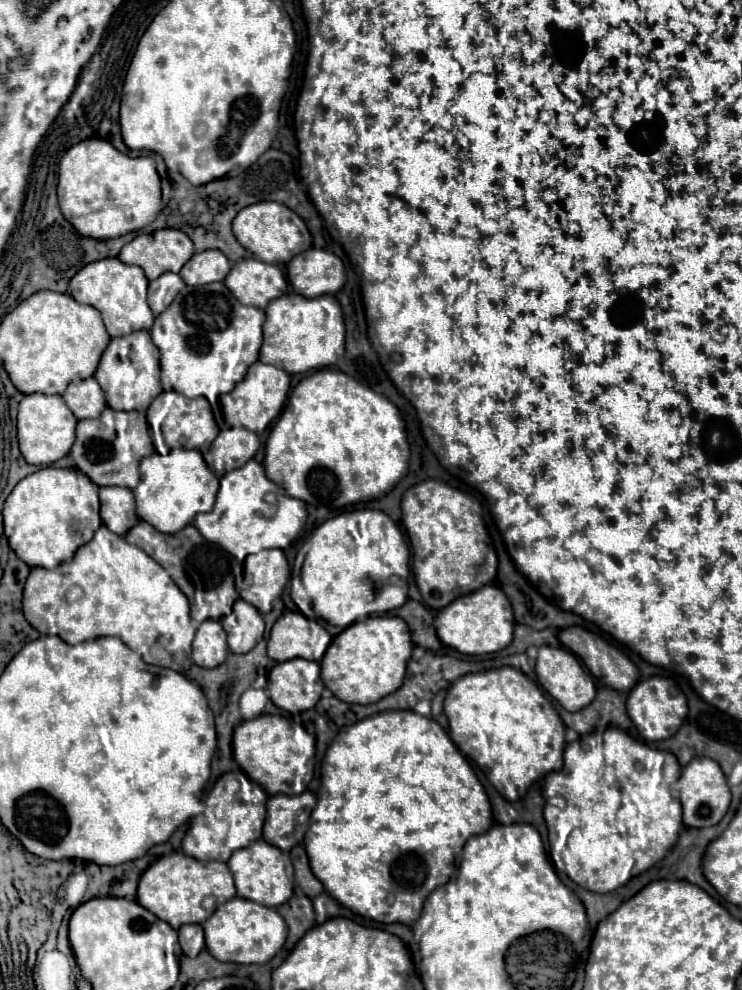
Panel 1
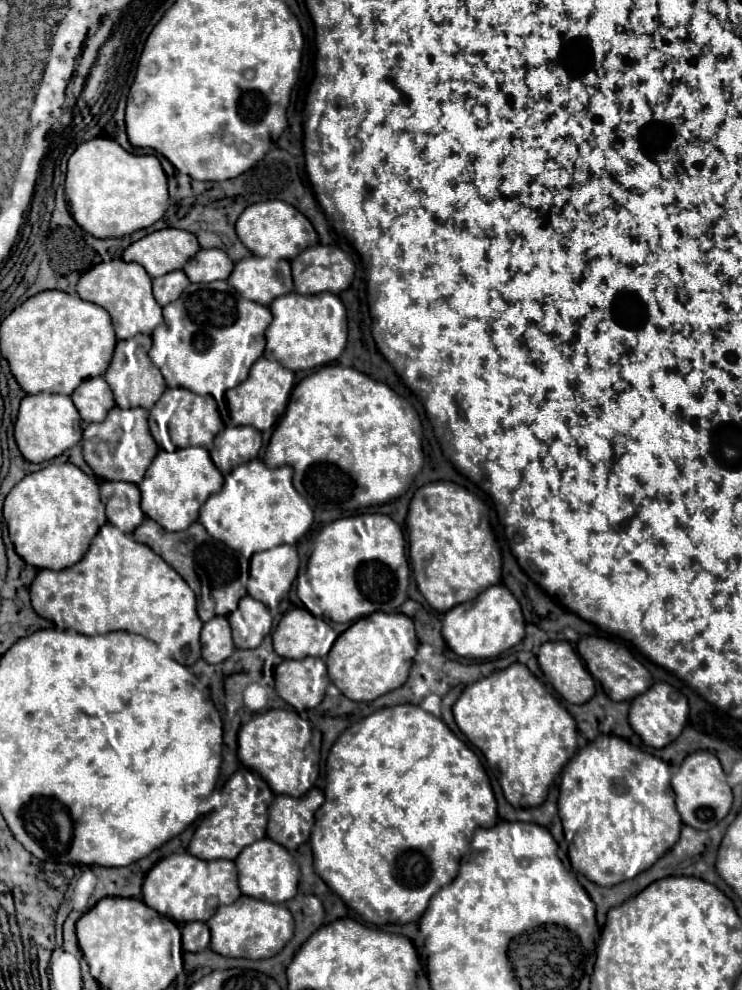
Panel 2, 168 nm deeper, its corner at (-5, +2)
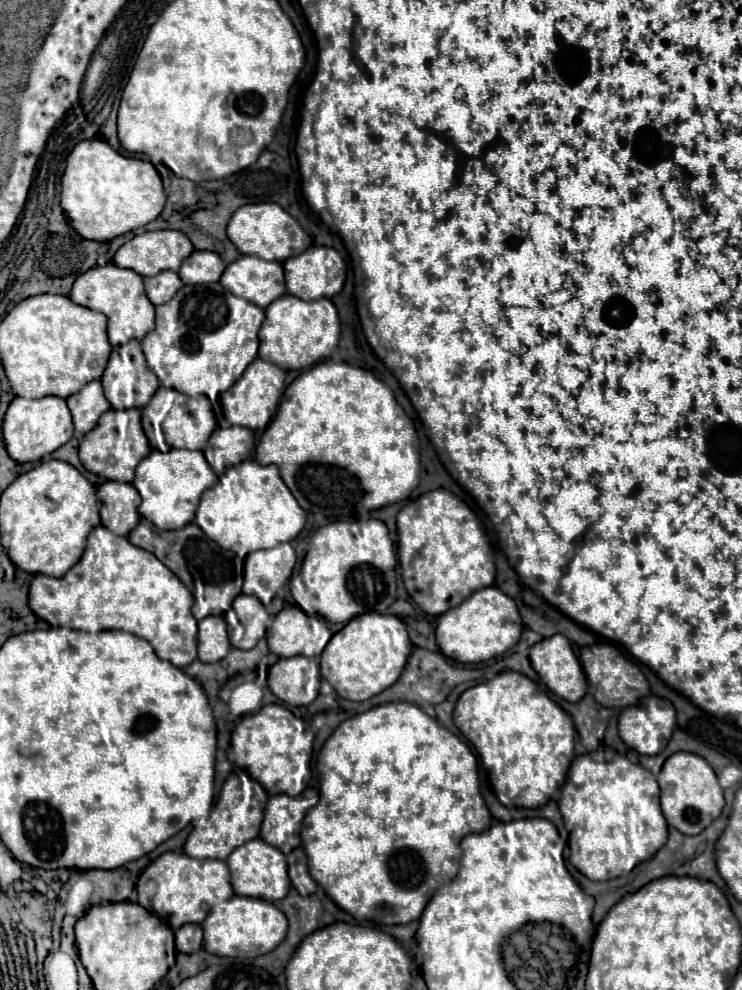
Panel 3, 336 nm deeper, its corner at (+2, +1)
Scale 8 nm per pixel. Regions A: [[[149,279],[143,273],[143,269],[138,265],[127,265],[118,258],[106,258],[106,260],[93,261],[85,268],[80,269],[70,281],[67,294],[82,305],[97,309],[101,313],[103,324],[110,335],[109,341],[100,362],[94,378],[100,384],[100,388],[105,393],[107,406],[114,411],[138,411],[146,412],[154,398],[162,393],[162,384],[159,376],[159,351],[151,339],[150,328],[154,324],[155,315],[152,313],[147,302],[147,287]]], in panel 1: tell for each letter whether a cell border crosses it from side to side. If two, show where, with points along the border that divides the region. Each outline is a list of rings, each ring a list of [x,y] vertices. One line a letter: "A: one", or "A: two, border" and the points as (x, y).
A: two, border (148, 331), (138, 329), (122, 336), (111, 338)

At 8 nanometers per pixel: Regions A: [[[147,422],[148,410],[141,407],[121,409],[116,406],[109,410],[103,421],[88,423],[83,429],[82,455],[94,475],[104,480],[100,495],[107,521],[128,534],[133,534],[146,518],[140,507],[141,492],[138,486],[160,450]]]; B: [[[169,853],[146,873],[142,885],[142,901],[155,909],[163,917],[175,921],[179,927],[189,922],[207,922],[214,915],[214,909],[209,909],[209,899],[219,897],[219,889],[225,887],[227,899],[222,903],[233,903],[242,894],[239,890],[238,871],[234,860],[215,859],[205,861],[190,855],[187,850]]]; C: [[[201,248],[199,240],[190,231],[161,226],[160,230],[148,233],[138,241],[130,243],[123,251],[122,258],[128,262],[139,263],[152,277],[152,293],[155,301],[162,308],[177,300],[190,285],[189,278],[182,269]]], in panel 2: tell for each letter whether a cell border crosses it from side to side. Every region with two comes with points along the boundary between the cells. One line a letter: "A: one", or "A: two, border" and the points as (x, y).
A: two, border (104, 481), (128, 481), (138, 485)
B: one
C: two, border (181, 270), (171, 270), (152, 278)

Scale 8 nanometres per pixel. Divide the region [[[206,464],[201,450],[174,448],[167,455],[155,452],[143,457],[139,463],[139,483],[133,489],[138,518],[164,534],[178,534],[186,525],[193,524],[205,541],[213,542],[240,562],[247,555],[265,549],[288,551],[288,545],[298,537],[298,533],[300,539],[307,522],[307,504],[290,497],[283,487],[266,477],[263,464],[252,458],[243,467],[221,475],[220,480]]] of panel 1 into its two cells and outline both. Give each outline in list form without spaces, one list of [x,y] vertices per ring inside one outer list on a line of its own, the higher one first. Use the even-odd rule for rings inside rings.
[[[174,448],[167,455],[155,452],[143,457],[139,463],[139,483],[133,489],[138,518],[160,533],[178,534],[186,525],[193,524],[198,513],[212,510],[219,479],[206,464],[201,450]]]
[[[254,458],[246,465],[221,475],[214,508],[198,513],[193,525],[205,541],[213,542],[232,558],[242,562],[247,555],[265,549],[288,551],[288,545],[302,535],[307,522],[306,505],[297,498],[290,497],[286,490],[266,477],[263,464]]]

